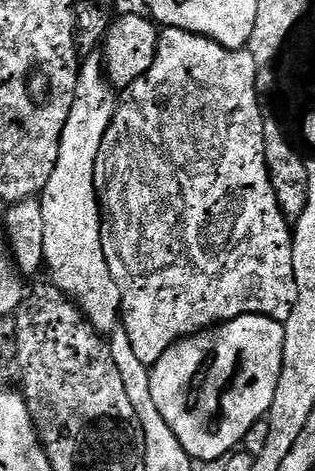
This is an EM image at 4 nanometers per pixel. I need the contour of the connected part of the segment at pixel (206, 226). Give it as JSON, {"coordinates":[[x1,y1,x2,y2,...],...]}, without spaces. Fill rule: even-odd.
{"coordinates":[[168,26,160,33,155,63,146,76,145,84,136,85,123,97,116,105,113,120,105,132,97,174,101,179,101,198,105,203,106,217,109,219,109,238,110,241,111,238,115,241,115,254,113,250,113,256,108,257,107,263,123,297,121,325,128,333,134,355,141,360,141,364,150,368,155,366,157,360,161,360,167,349,180,338,188,338,191,334,198,334,199,331,217,326,221,322,231,322,246,314,266,314,268,318,276,320,287,318,297,298,297,284,293,272,295,236,290,221,277,204,271,177,267,171,263,127,265,111,258,98,257,66,249,50,230,50,204,34,194,34,188,30,179,30,175,26],[158,86,163,86,164,92,171,94,171,103,164,110,150,101,151,90,157,89]]}

